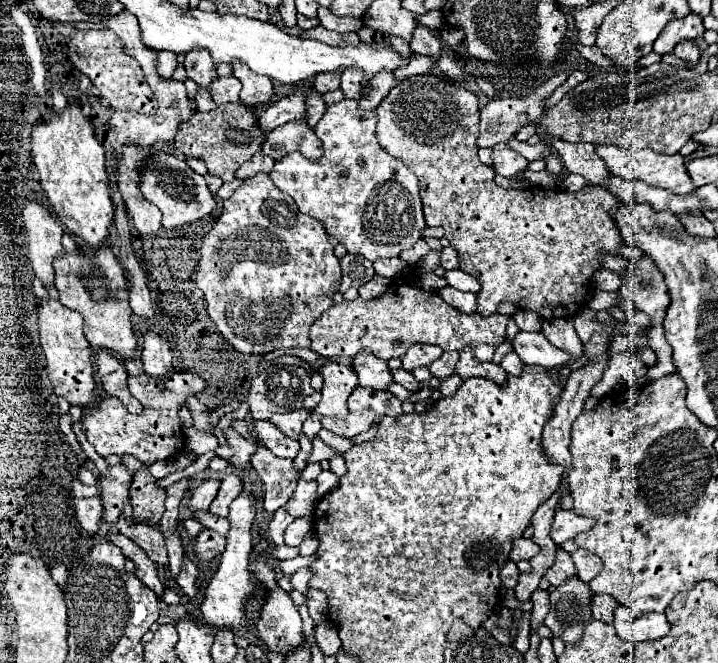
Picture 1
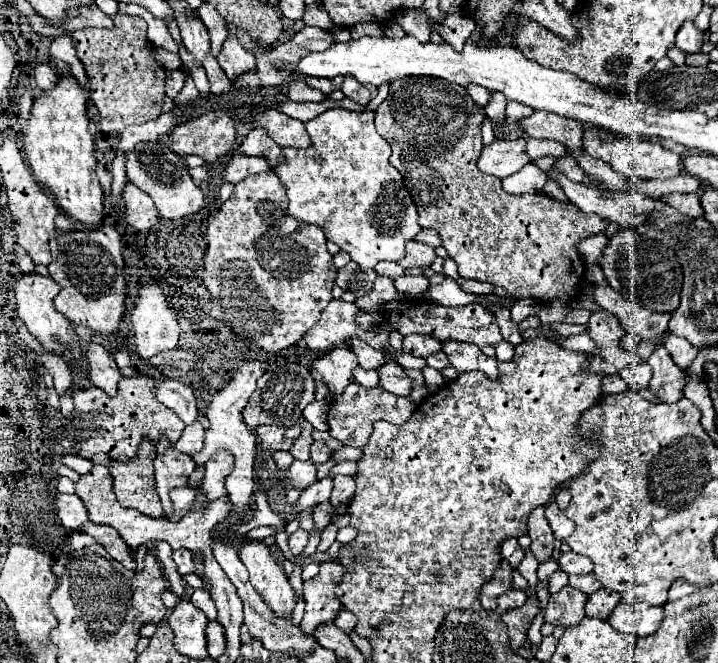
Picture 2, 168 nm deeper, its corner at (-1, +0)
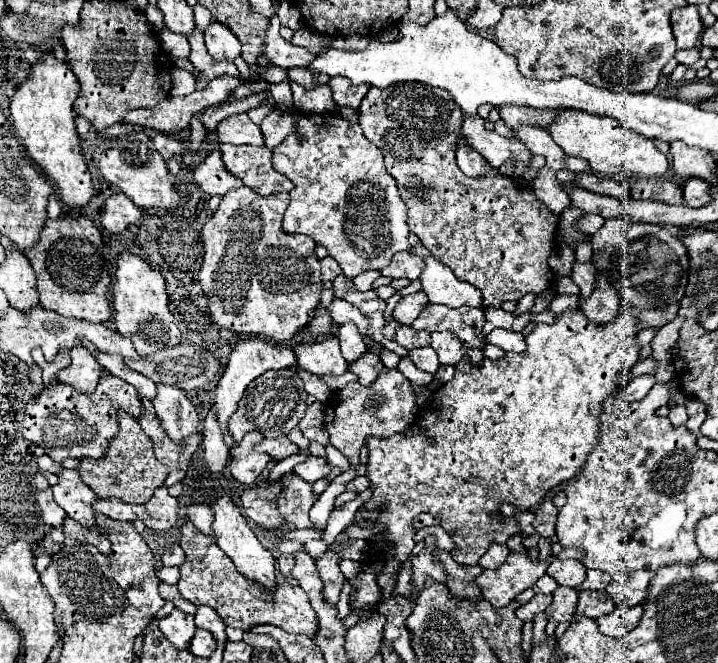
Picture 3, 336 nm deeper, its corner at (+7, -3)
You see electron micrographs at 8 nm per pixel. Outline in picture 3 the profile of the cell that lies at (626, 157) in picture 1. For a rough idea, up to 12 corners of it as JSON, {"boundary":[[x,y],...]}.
{"boundary":[[564,110],[548,132],[606,176],[662,178],[668,158],[614,118]]}

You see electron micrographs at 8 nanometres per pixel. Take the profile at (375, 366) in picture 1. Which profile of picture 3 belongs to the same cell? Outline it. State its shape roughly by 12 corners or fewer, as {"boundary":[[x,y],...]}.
{"boundary":[[356,324],[338,328],[342,356],[348,364],[366,352]]}

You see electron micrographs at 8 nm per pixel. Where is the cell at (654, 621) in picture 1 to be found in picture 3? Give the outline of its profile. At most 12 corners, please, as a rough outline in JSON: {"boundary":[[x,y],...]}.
{"boundary":[[616,606],[598,618],[602,634],[620,638],[638,626],[640,606]]}

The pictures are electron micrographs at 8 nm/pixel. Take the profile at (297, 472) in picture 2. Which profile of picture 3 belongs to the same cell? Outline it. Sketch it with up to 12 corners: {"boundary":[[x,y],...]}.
{"boundary":[[308,456],[294,468],[302,480],[314,484],[330,474],[326,458]]}

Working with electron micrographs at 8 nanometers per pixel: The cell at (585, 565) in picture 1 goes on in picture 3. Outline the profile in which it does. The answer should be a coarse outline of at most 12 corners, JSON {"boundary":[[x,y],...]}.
{"boundary":[[578,560],[550,562],[550,574],[560,586],[576,588],[586,578]]}

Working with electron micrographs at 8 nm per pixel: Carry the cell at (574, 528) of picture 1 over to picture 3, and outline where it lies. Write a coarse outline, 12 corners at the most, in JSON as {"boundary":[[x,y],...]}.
{"boundary":[[544,500],[534,510],[534,528],[544,538],[554,536],[558,508]]}

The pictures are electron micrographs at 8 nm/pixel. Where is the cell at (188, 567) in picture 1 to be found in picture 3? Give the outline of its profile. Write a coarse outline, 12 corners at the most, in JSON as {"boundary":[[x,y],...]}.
{"boundary":[[168,546],[162,554],[164,566],[182,566],[184,552],[180,546]]}

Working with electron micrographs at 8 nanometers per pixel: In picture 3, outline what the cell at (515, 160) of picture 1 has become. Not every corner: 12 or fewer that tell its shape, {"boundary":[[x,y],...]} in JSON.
{"boundary":[[468,144],[456,148],[458,168],[470,176],[498,172]]}

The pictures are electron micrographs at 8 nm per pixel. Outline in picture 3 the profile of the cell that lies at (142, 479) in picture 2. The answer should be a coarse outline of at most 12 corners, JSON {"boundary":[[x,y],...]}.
{"boundary":[[134,416],[78,472],[98,498],[146,504],[168,470]]}

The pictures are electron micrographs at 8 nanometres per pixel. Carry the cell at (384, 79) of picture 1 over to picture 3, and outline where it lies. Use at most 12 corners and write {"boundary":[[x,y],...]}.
{"boundary":[[342,76],[330,78],[334,102],[358,108],[368,84],[354,86]]}

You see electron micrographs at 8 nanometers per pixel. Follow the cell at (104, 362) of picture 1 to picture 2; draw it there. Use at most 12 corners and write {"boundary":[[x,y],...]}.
{"boundary":[[92,343],[86,351],[88,379],[116,395],[122,377],[110,353]]}

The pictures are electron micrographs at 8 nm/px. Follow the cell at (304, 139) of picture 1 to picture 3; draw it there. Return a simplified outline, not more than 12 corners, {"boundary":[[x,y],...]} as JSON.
{"boundary":[[248,114],[218,124],[218,142],[266,146]]}

